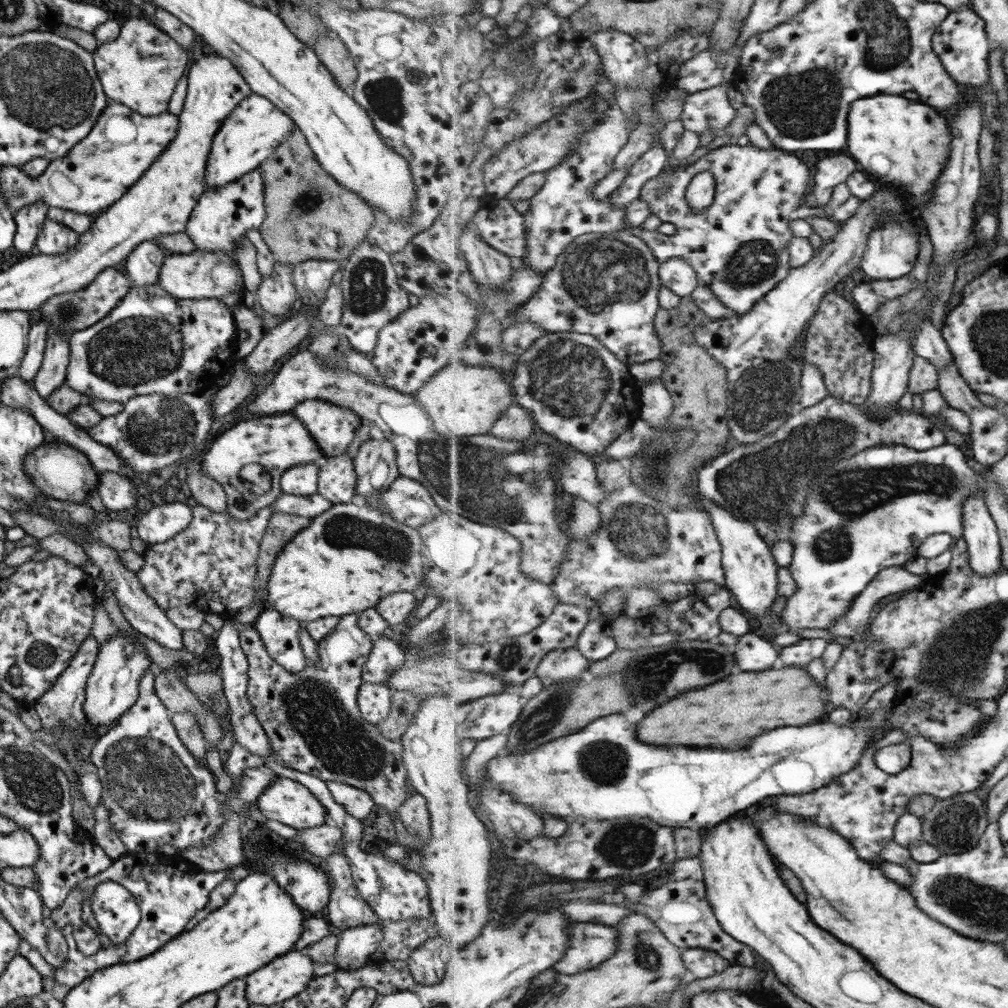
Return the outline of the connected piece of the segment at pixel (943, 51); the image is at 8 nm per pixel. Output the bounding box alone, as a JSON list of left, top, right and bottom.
[933,6,992,88]

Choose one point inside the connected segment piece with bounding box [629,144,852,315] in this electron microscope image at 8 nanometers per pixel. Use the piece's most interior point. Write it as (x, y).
(740, 246)

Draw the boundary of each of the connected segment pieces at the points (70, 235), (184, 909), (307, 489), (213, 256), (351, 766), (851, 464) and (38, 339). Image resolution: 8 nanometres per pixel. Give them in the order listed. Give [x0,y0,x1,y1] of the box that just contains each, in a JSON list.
[[35,219,78,254],[52,851,247,988],[279,464,318,496],[157,251,245,299],[240,612,427,852],[780,444,983,629],[15,319,46,384]]

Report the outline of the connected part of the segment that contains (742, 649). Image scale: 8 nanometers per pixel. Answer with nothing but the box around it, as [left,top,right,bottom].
[733,630,780,672]

